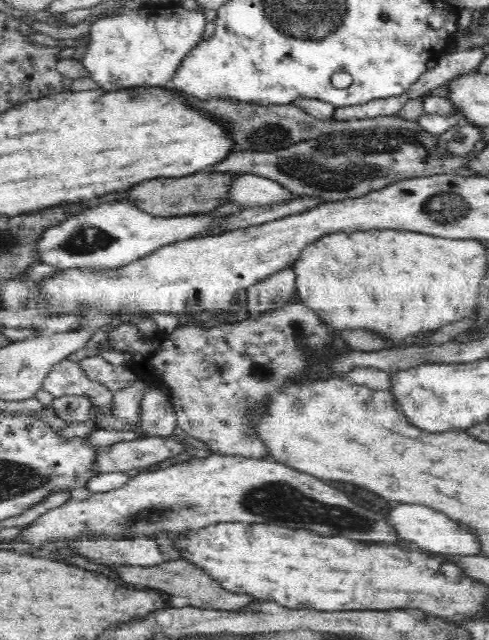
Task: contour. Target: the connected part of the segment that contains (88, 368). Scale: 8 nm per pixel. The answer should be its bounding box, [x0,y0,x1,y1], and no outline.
[79,354,138,393]

